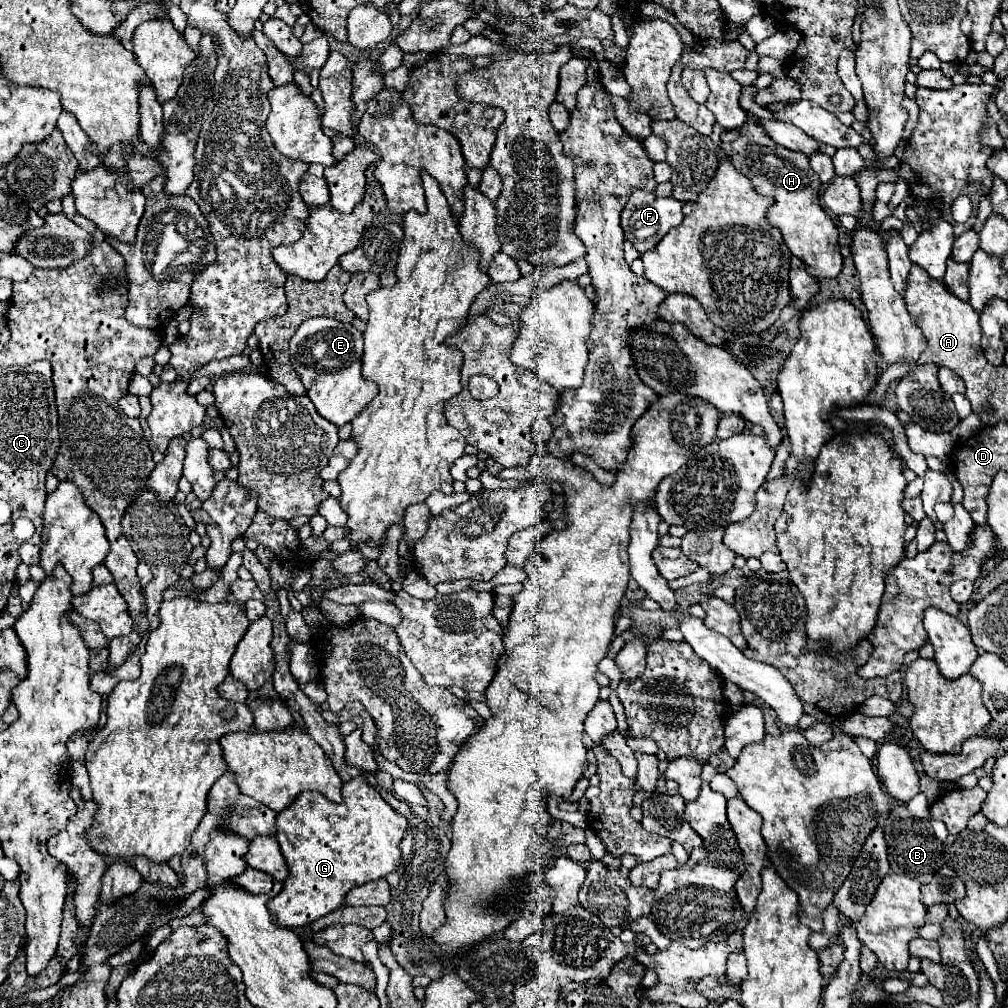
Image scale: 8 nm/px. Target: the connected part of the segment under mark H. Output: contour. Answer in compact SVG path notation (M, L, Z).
M748 118L746 126L738 130L724 132L722 150L732 160L732 164L752 180L758 194L774 196L776 204L766 214L768 222L780 228L790 252L806 264L806 270L810 270L810 274L818 280L838 276L842 272L838 228L820 206L818 192L822 182L810 168L806 154L774 144L754 118Z

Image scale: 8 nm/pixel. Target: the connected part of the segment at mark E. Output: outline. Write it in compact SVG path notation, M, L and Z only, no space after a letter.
M310 318L302 322L290 340L290 362L308 390L308 398L316 410L336 426L352 422L362 406L374 398L378 386L362 378L362 332L352 324L338 322L332 318Z

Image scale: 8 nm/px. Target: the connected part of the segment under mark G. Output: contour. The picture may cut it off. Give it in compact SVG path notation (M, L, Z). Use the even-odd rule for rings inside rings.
M364 776L352 778L344 784L344 800L340 804L330 802L324 794L318 792L302 792L298 798L278 814L276 820L276 840L280 844L282 856L288 864L288 878L284 880L284 888L276 898L270 898L268 908L276 916L274 922L284 928L296 928L312 924L314 920L334 912L342 906L344 896L350 888L362 886L370 880L382 878L396 870L400 860L400 840L406 834L408 818L398 814L384 798L382 794L368 784Z

